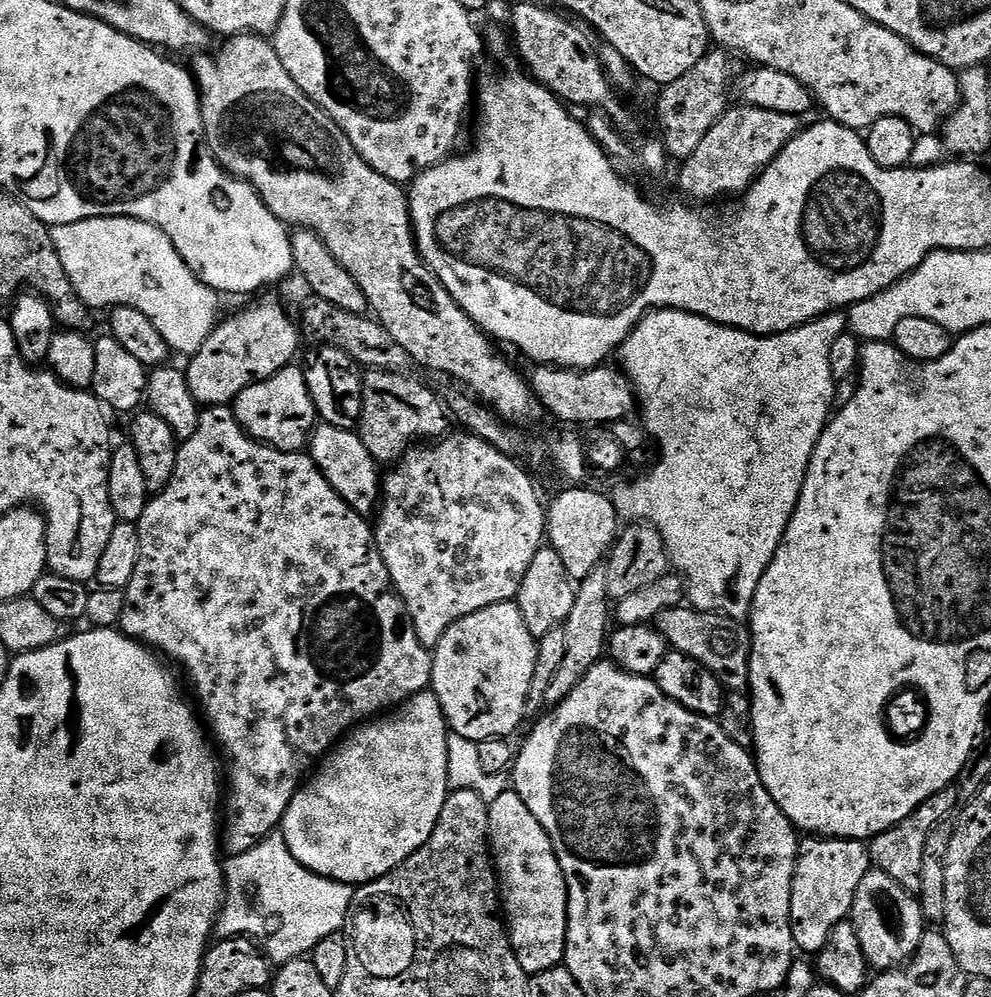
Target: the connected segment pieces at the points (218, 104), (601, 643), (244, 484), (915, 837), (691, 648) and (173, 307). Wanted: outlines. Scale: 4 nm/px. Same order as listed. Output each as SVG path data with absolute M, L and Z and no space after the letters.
M245 34L225 39L221 44L224 45L217 50L216 56L200 54L197 55L200 57L193 64L190 64L190 71L197 88L200 90L200 113L204 123L204 138L208 149L212 151L212 155L215 156L221 168L229 176L234 176L237 180L245 180L256 191L257 196L262 198L262 202L268 207L270 214L277 216L284 225L291 226L296 230L308 229L322 237L326 246L330 246L330 254L334 254L334 258L338 258L338 262L342 262L342 266L346 266L346 270L350 270L350 274L354 274L354 282L358 282L358 286L362 286L371 311L379 317L384 328L390 330L392 337L400 343L402 350L406 350L406 354L413 362L417 365L421 364L424 368L429 368L429 373L451 376L453 380L463 384L465 388L479 396L485 404L492 407L510 425L525 426L524 424L538 423L543 416L546 416L546 409L540 403L540 397L536 395L532 388L529 377L523 376L502 353L496 352L497 345L457 306L455 298L447 292L442 286L442 282L421 258L420 250L416 246L416 237L412 230L412 213L408 210L408 192L401 185L395 184L390 178L386 178L372 169L360 157L358 150L354 150L350 138L346 138L346 134L336 125L334 118L330 114L326 114L326 110L318 107L298 86L298 82L294 82L294 78L290 78L286 66L282 66L282 58L278 58L275 43L271 39L255 34Z
M601 566L596 568L584 580L579 581L574 610L570 610L562 627L568 638L568 649L562 666L558 666L554 674L554 682L550 682L550 690L546 690L546 701L549 705L558 706L580 682L595 664L605 659L610 635L610 597L608 595L608 570Z
M228 406L205 407L201 411L198 430L180 444L174 478L161 492L149 499L144 516L140 519L138 570L134 570L134 578L124 592L126 611L118 628L125 636L131 636L163 654L173 665L180 664L184 671L183 679L186 684L188 679L187 687L190 692L192 687L197 700L195 703L202 709L207 731L214 740L216 735L218 748L220 743L219 751L226 765L226 812L228 808L228 820L226 816L222 824L222 848L228 856L254 850L258 842L273 835L283 825L284 815L294 794L309 775L308 768L315 769L353 729L387 713L393 706L403 704L410 697L425 691L432 683L433 653L422 646L412 619L404 608L404 599L396 593L392 579L388 577L388 567L376 544L373 525L368 523L338 495L330 482L326 482L311 455L304 453L303 456L300 450L281 450L253 440L236 421L235 411Z
M959 787L943 788L938 790L938 794L934 794L926 802L922 802L922 806L918 806L918 810L914 810L909 816L902 818L902 822L898 822L893 828L882 834L873 836L870 841L873 869L894 878L894 882L898 882L898 886L902 886L907 892L919 894L922 890L922 861L924 861L926 841L932 837L932 831L941 827L947 821L944 819L952 811L955 813L961 804L962 797Z
M677 606L670 610L662 610L662 614L654 621L668 643L669 649L681 652L694 662L702 662L706 670L713 672L720 679L725 689L736 692L748 688L750 678L750 658L752 657L752 633L749 625L738 620L735 615L724 615L714 611L703 612L691 606Z
M95 216L82 222L55 225L51 234L58 258L74 290L89 309L130 306L142 310L142 314L146 314L146 318L150 318L150 322L158 326L158 332L162 334L162 338L166 338L169 349L173 353L181 352L184 358L192 357L216 327L221 315L221 297L215 288L209 288L192 273L190 266L186 266L186 262L180 257L180 252L174 250L174 242L170 242L170 238L166 238L166 234L158 230L158 226L129 216Z

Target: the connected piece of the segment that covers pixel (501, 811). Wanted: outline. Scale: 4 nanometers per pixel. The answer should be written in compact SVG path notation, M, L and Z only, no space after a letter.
M515 790L498 794L498 798L491 801L488 810L488 842L498 873L508 937L522 970L535 974L561 967L568 941L568 880L562 874L552 839L546 834L546 830L542 830L542 822L538 822L538 818L530 814L526 802L522 802Z

